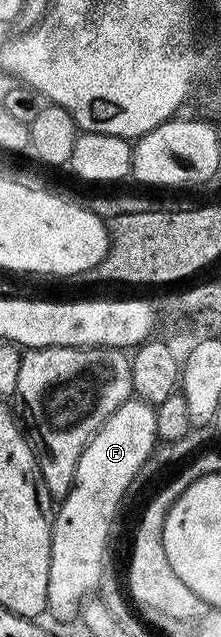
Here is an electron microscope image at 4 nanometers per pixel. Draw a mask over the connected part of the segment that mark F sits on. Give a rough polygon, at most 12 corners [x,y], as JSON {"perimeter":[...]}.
{"perimeter":[[131,398],[80,454],[52,516],[46,607],[77,621],[110,527],[159,443]]}

